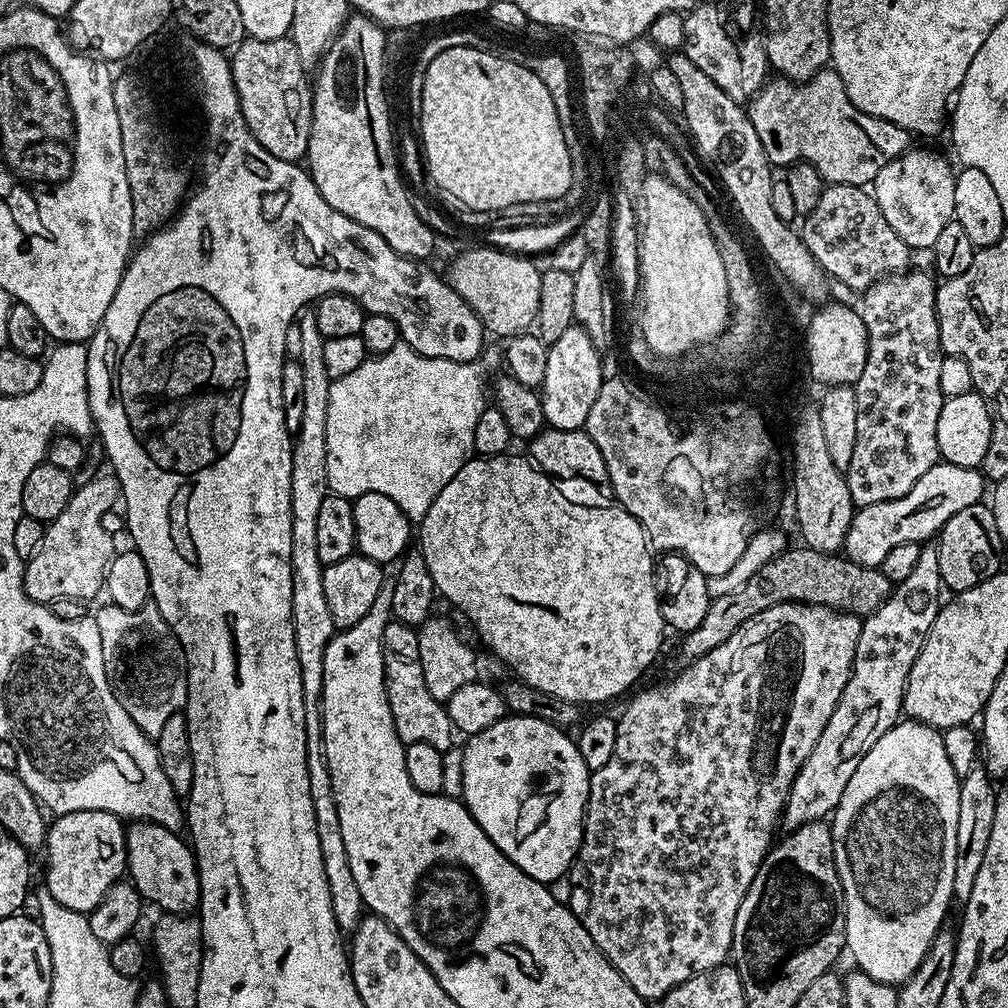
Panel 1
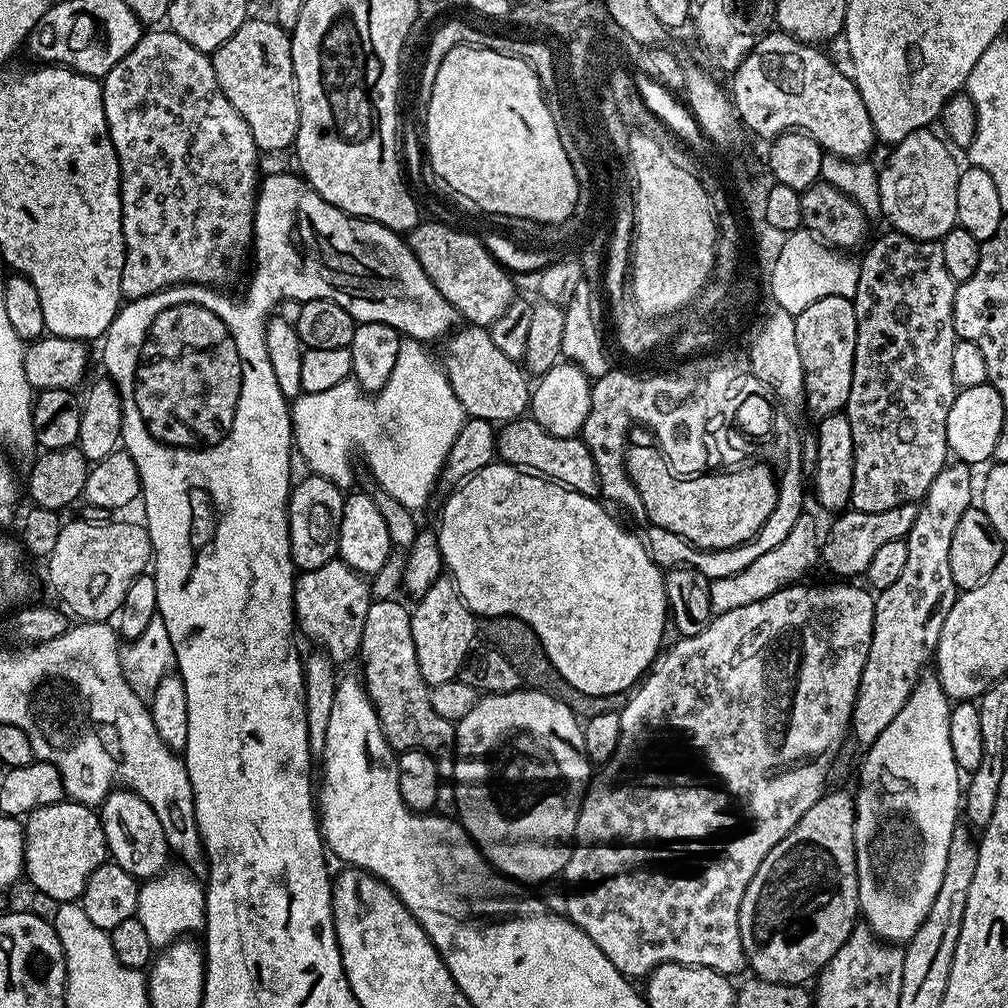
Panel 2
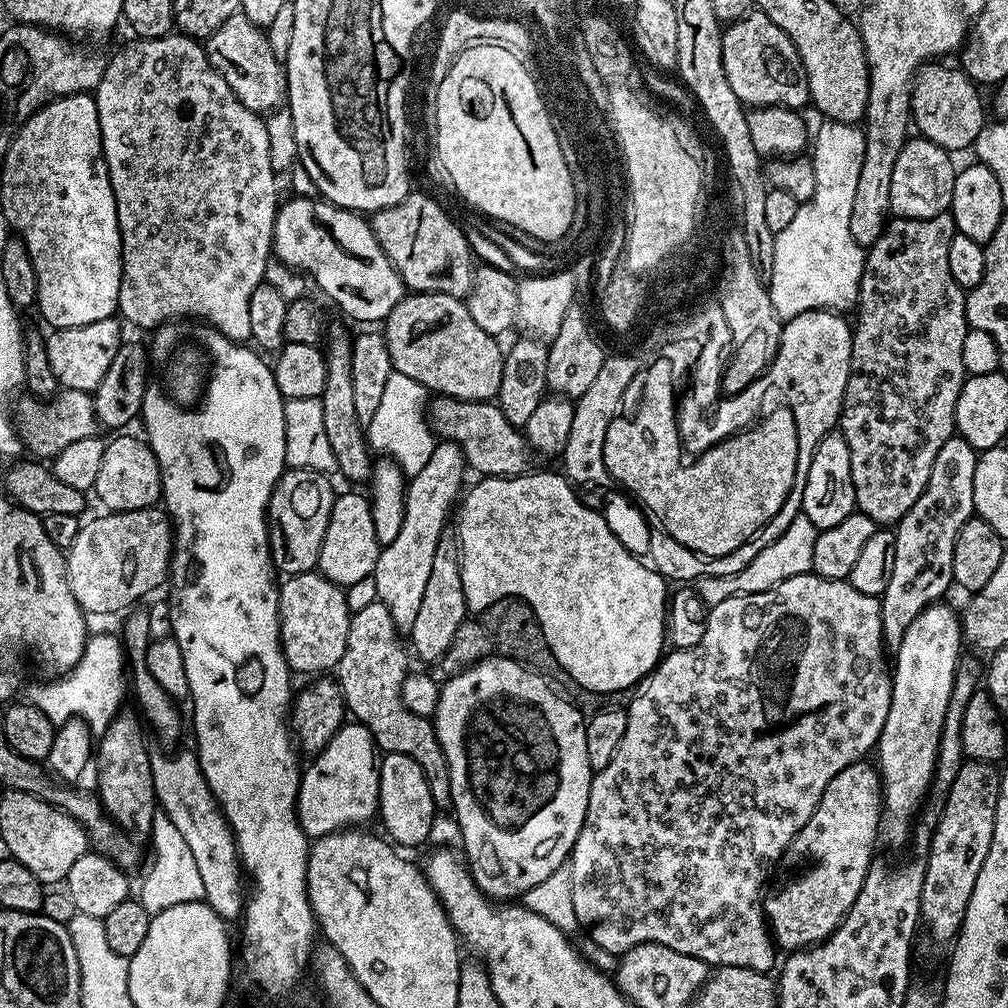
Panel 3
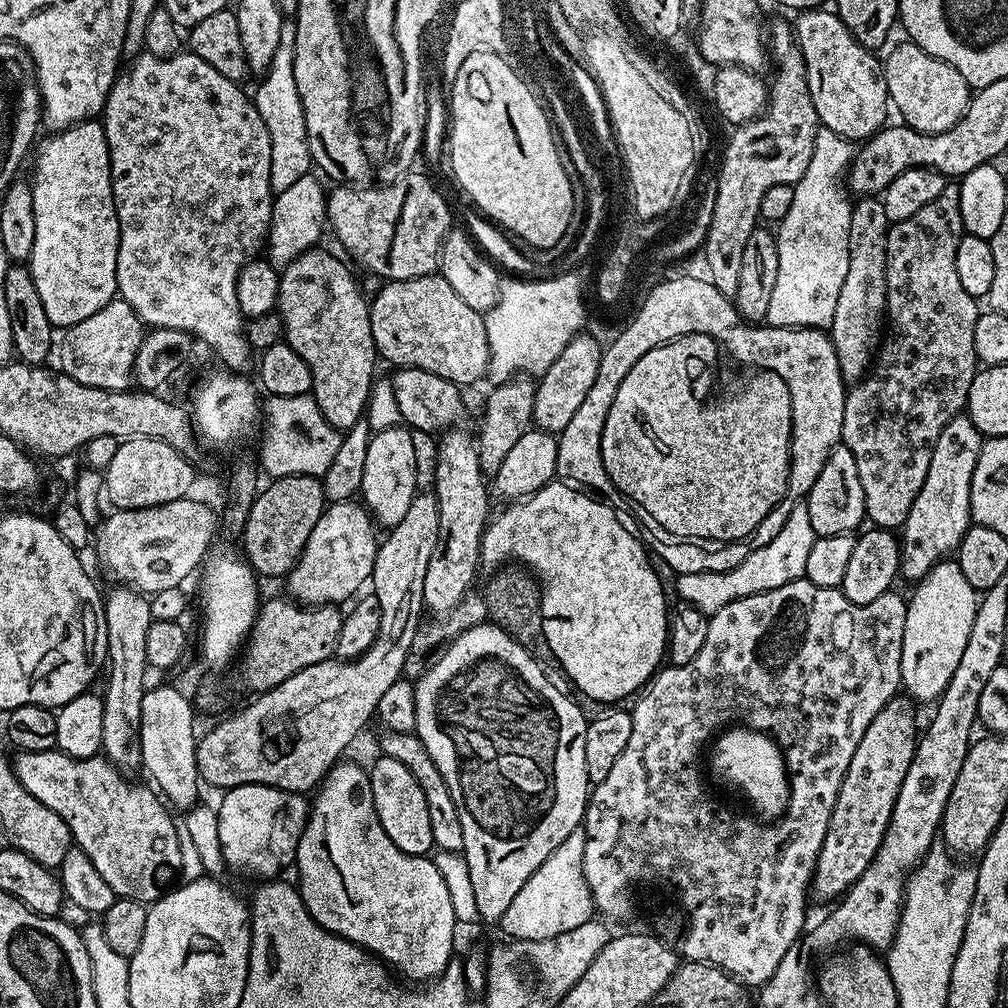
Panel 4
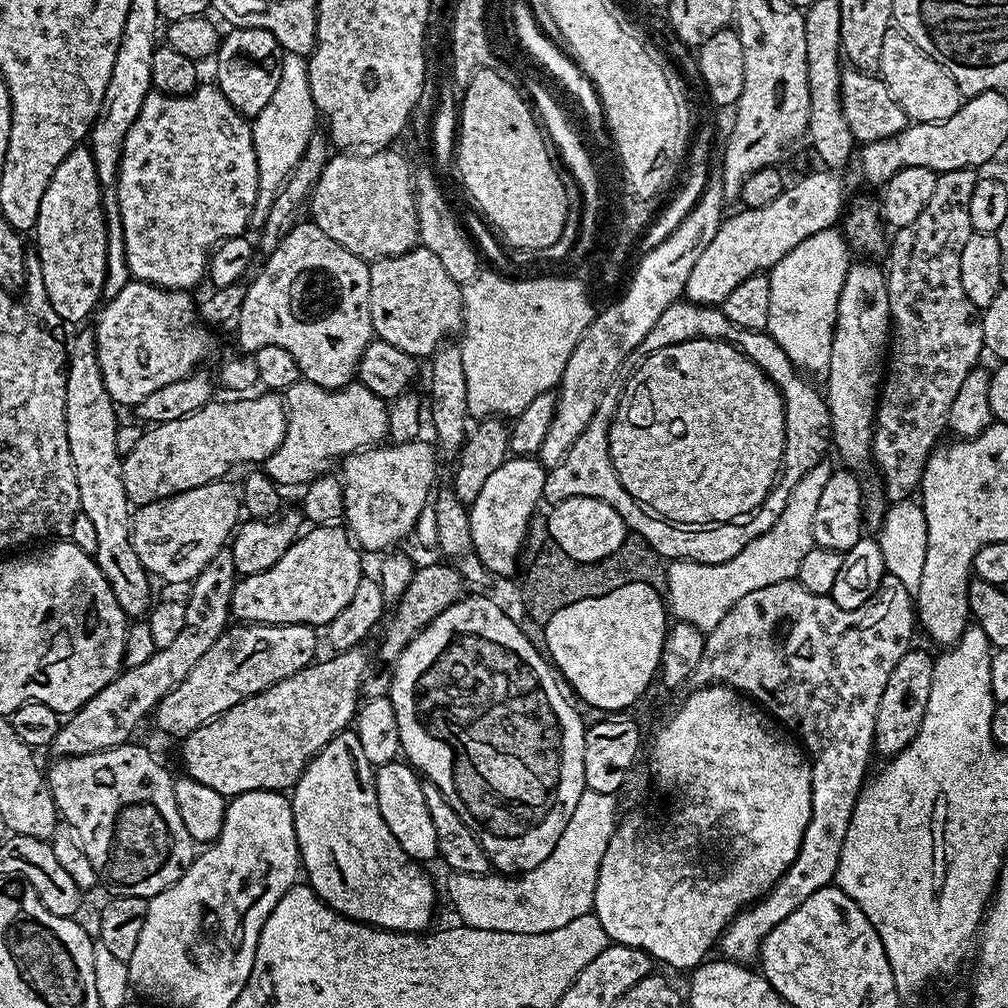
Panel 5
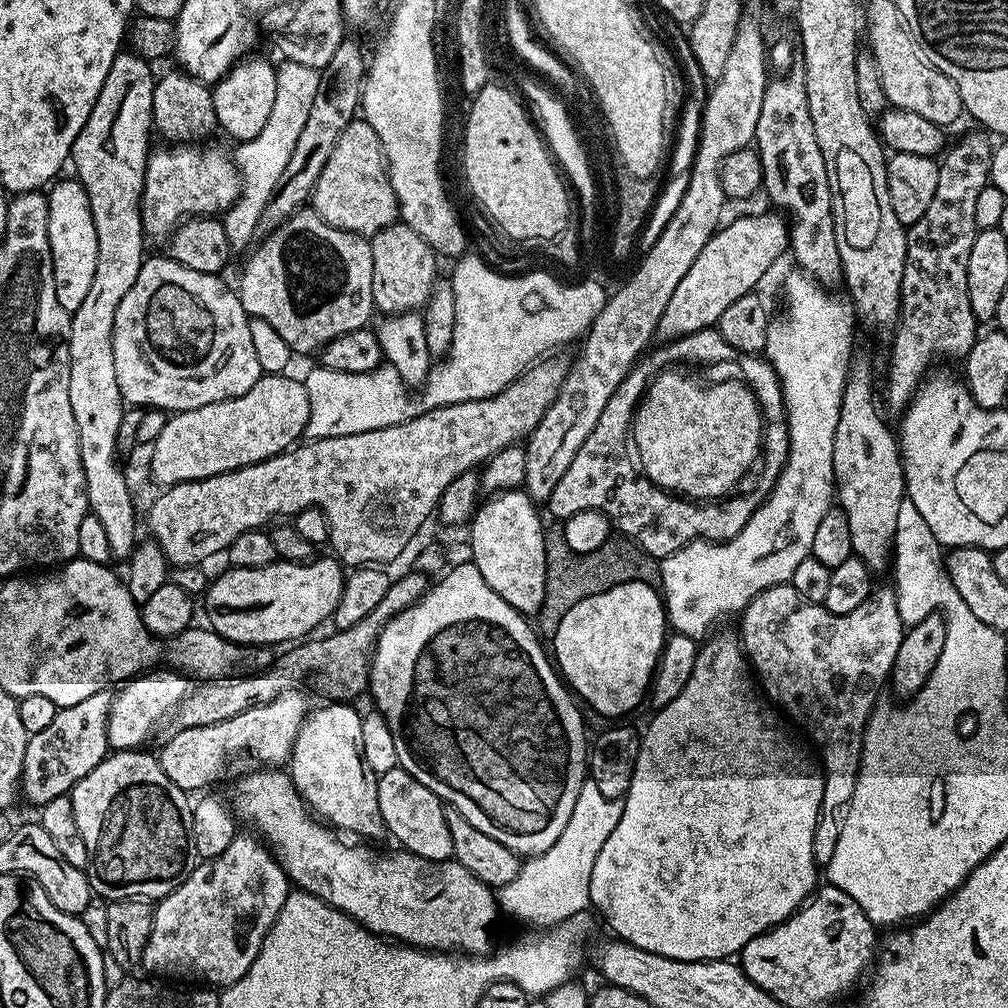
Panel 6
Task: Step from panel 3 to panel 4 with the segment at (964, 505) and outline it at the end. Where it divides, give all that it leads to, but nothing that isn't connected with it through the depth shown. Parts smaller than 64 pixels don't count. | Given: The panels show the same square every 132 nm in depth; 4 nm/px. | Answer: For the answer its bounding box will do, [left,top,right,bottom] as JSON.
[899,414,985,582]

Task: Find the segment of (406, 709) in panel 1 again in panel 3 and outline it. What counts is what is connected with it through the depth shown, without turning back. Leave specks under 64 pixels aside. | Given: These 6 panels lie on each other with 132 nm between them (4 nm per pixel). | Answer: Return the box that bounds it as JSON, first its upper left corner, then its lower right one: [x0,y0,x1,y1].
[334,598,451,809]

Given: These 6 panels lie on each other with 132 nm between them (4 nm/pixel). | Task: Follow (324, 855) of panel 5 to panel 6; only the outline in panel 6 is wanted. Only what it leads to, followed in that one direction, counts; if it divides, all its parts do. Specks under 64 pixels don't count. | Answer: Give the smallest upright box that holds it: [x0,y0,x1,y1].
[290,702,386,842]

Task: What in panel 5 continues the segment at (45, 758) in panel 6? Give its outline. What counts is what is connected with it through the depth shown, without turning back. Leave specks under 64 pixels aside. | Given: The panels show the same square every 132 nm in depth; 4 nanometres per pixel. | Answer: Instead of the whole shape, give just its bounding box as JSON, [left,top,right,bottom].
[51,546,237,758]

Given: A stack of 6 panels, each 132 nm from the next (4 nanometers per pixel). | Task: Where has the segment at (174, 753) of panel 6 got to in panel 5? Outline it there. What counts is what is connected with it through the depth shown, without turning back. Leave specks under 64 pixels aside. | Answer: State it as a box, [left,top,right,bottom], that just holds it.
[183,647,370,798]

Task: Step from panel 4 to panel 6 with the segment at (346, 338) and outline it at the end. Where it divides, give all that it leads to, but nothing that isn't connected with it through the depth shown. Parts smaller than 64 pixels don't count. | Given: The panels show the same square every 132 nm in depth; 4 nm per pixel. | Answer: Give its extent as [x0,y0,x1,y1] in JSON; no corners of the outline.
[238,206,374,353]

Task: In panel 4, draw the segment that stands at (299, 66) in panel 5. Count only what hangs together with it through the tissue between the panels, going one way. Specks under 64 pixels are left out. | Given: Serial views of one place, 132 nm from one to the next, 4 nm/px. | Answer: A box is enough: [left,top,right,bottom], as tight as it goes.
[254,22,313,193]

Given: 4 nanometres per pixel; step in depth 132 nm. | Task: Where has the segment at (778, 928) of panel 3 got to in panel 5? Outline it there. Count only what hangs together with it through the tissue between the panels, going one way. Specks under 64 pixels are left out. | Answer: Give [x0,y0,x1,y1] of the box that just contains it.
[874,646,934,758]

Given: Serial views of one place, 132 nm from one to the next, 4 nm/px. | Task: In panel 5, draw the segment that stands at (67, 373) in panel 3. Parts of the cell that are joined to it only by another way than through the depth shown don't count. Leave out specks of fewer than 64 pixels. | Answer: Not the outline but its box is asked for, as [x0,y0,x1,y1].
[94,278,212,406]

